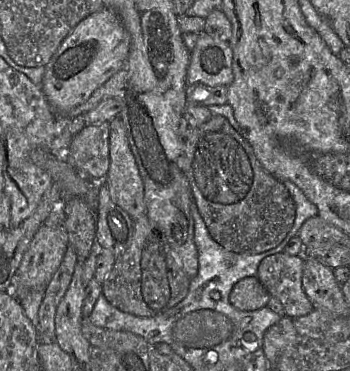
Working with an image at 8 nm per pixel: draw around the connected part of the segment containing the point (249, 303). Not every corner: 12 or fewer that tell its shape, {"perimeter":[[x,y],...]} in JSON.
{"perimeter":[[256,276],[238,281],[230,303],[241,311],[266,307],[270,294]]}

